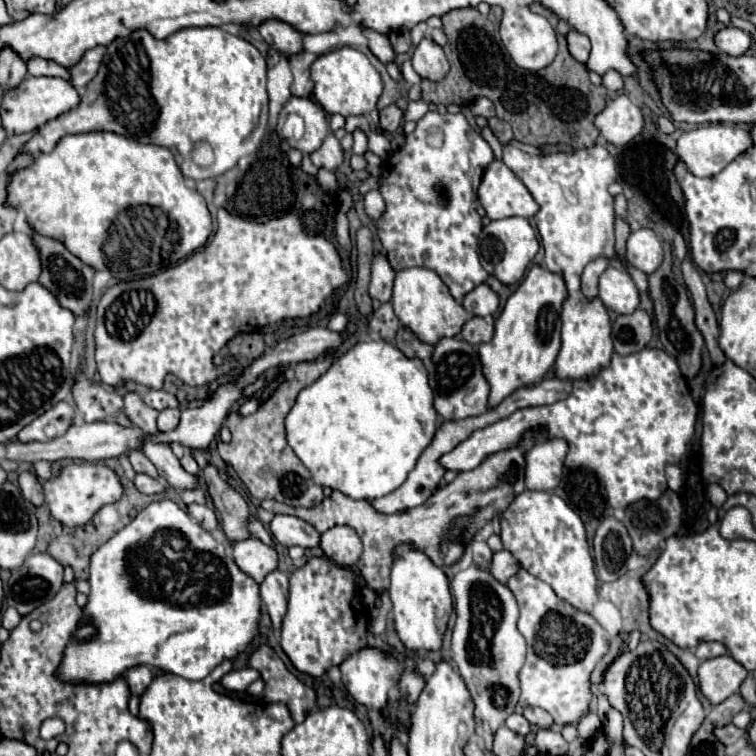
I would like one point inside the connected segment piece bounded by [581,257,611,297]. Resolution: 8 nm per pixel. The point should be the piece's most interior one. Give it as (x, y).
(590, 278)

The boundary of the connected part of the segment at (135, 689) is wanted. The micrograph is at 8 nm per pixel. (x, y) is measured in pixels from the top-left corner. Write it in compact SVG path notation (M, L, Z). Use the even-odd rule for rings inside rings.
M131 667L131 671L127 671L127 683L131 687L133 695L141 695L147 685L151 683L153 675L149 671L149 667Z

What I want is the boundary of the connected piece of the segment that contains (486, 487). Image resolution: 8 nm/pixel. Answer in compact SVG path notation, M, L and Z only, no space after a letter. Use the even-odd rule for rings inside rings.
M531 429L527 431L515 447L491 453L483 463L471 471L457 473L457 477L437 489L423 505L407 511L397 511L397 513L379 513L375 507L371 507L371 501L367 499L351 499L343 495L341 491L333 491L327 503L327 513L323 513L323 505L319 509L303 509L303 507L289 507L285 503L267 499L261 503L271 513L287 513L295 515L299 519L309 521L317 531L325 531L335 525L351 525L357 535L363 541L363 555L357 563L363 579L367 585L375 591L381 593L389 585L389 569L391 569L391 559L393 559L393 549L399 543L413 543L417 549L421 549L431 561L439 567L453 565L465 551L465 545L473 535L487 523L491 521L497 513L505 511L509 503L525 489L525 453L537 443L537 439L543 435L543 429Z

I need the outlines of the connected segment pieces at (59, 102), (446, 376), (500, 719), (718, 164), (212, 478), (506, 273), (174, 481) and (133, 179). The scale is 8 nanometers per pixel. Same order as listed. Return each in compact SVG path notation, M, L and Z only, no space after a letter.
M29 77L25 79L17 89L11 89L5 93L5 99L1 103L1 119L7 135L27 133L39 129L43 123L57 119L59 115L75 109L79 105L81 95L71 85L71 81L61 77Z
M445 337L435 345L429 369L429 385L433 389L433 407L443 421L461 421L487 411L489 383L481 373L481 363L473 345L461 337Z
M471 565L469 569L457 573L451 581L451 591L457 613L451 641L453 663L457 665L475 701L477 735L481 737L481 745L489 753L493 749L495 731L515 711L519 699L517 671L525 661L525 639L517 631L519 609L513 593L505 585L495 581L493 575L481 571L477 565Z
M705 125L705 127L697 127L691 131L685 131L679 139L677 139L677 149L675 155L679 157L679 161L685 163L685 167L697 175L697 177L711 177L717 175L723 167L727 167L737 155L741 155L745 149L749 149L753 145L749 131L733 127L733 125Z
M211 463L203 467L203 477L207 481L209 495L213 497L213 503L221 515L221 523L223 523L227 537L231 541L247 539L249 531L245 527L245 519L249 517L249 509L243 497L219 477L219 471Z
M507 217L491 221L487 227L481 229L479 235L479 247L481 247L481 263L489 275L495 275L501 283L511 285L523 279L527 265L537 255L541 243L537 231L531 227L531 223L525 217Z
M145 441L143 443L143 453L153 461L159 475L167 481L169 487L173 487L177 491L199 487L199 477L183 471L183 467L181 467L179 459L173 455L171 447L161 445L161 443Z
M115 133L63 137L51 153L41 153L31 167L13 175L7 205L23 209L27 223L37 233L61 241L93 269L109 269L119 281L157 275L173 267L179 259L203 247L213 229L203 195L185 185L171 151Z

